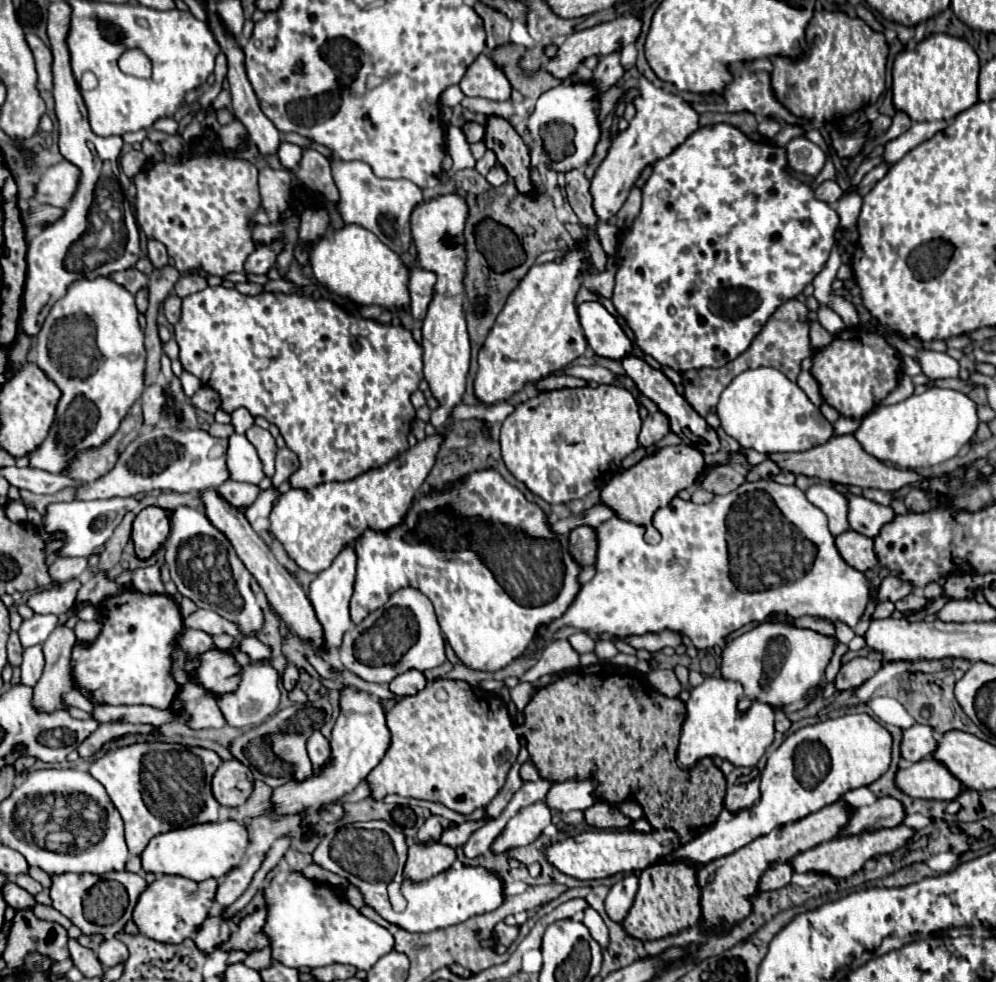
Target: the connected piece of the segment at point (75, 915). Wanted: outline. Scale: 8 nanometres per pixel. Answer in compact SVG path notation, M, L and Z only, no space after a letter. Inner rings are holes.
M110 871L103 876L103 879L90 873L83 875L62 873L62 875L52 875L50 899L52 899L52 907L56 911L60 911L62 915L66 915L84 935L101 934L105 940L108 940L123 931L126 923L132 919L138 895L144 889L146 889L144 877L130 873L130 871ZM126 891L128 891L128 895L126 895ZM124 909L126 909L125 912Z

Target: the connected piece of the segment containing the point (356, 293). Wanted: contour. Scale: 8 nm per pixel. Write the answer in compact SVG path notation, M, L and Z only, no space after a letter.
M346 225L334 231L332 239L322 237L310 247L310 265L314 277L332 293L350 297L358 305L380 305L390 311L408 307L408 269L400 255L394 255L372 231L358 225Z

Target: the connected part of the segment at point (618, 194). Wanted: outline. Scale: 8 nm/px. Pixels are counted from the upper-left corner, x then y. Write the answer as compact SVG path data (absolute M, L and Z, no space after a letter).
M658 89L654 95L644 97L638 95L634 97L634 107L636 107L636 117L630 121L628 129L618 133L612 141L612 147L598 167L590 193L594 197L594 211L602 221L612 221L626 201L628 191L634 187L640 171L646 165L652 165L654 161L666 157L670 151L674 151L680 143L686 141L688 135L692 135L698 129L698 113L694 107L680 95L674 95L670 91Z

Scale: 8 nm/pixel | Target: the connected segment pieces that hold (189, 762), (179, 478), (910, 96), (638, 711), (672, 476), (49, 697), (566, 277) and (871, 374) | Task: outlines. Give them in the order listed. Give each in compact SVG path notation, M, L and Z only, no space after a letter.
M152 741L152 743L132 743L132 745L126 745L126 747L110 749L100 759L90 763L88 773L98 783L104 785L110 801L120 811L124 827L126 827L128 851L132 855L142 855L142 851L146 849L150 839L160 835L160 833L166 833L166 831L178 829L178 827L190 827L194 823L218 821L220 805L212 797L210 781L212 781L212 775L218 769L220 763L222 763L222 759L214 751L210 751L210 749L202 749L202 747L192 747L190 749L190 747L180 745L180 743Z
M178 427L144 429L120 453L114 469L92 483L80 485L74 493L74 499L94 501L112 497L134 497L138 493L150 493L150 491L192 493L192 491L204 491L206 487L218 489L224 481L230 479L230 471L226 465L226 451L228 451L228 439L210 437L202 429L196 431Z
M934 33L922 39L916 49L902 49L894 59L892 95L894 107L914 121L952 121L978 101L980 61L972 45L960 37Z
M602 663L600 669L586 667L570 671L548 687L538 689L524 713L522 735L542 779L598 779L598 799L614 805L634 799L642 805L644 817L654 829L674 829L680 835L714 825L724 809L726 779L710 759L698 761L692 769L680 769L676 765L678 735L686 715L684 703L652 689L634 669Z
M686 443L664 447L648 457L644 457L640 463L626 469L624 473L616 473L602 487L600 499L602 499L602 503L612 507L618 517L638 523L638 525L646 525L646 535L644 535L646 541L658 543L660 535L652 527L654 511L660 507L666 507L676 497L678 491L694 485L694 479L702 473L702 467L704 467L704 455L696 447L686 445Z
M76 609L62 613L58 617L56 629L44 643L44 675L34 685L34 705L42 707L42 711L62 709L62 695L74 687L72 679L72 649L76 641L72 641L72 629L66 627L66 621L76 615Z
M576 249L568 251L562 263L534 265L508 297L478 355L474 397L480 403L496 405L508 401L526 383L536 383L584 355L586 339L582 339L574 299L588 269L586 257L588 251Z
M844 329L836 339L814 353L812 375L820 385L822 397L840 415L852 419L864 419L874 405L878 405L894 387L900 373L900 359L896 349L886 345L882 331L870 333L864 329Z

